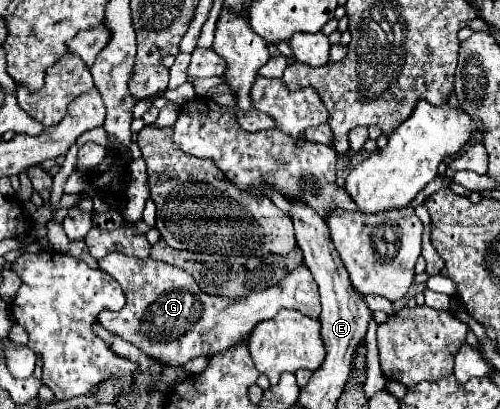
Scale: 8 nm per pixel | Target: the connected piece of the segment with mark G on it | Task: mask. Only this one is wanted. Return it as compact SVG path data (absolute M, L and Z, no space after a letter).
M107 254L99 260L99 268L111 274L127 296L127 304L121 310L103 310L99 322L103 328L129 340L163 366L177 368L193 358L209 358L227 350L235 342L241 342L257 322L273 318L281 308L293 308L309 318L319 318L321 314L319 290L305 264L297 266L277 286L253 292L245 298L205 294L187 270L157 262L151 256L129 258L125 254Z

